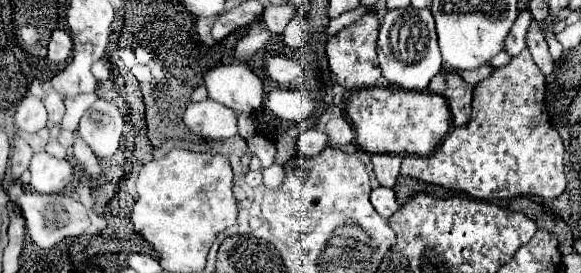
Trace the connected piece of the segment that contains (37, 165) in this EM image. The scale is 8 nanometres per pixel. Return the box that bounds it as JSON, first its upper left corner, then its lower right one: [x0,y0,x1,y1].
[31,152,75,194]

